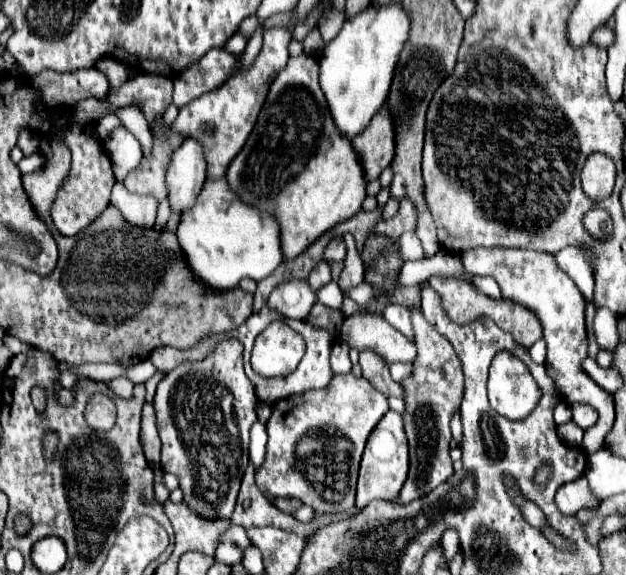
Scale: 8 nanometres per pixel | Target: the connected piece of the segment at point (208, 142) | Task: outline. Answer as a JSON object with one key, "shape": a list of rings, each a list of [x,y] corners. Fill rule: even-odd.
{"shape":[[[272,27],[264,31],[264,45],[260,55],[256,57],[252,69],[234,73],[222,87],[194,99],[192,103],[180,107],[178,117],[172,123],[172,133],[180,133],[188,139],[194,139],[202,145],[206,159],[206,179],[220,179],[226,173],[230,161],[244,147],[256,117],[266,101],[268,87],[278,71],[282,71],[288,63],[288,43],[292,37],[292,27]]]}

